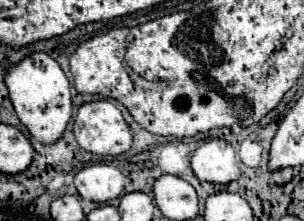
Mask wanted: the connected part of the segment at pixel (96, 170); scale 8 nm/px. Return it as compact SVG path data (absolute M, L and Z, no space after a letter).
M109 163L87 165L75 175L75 187L83 201L105 203L123 193L123 173Z

